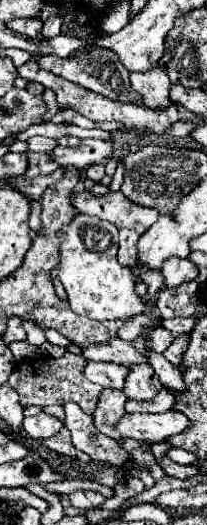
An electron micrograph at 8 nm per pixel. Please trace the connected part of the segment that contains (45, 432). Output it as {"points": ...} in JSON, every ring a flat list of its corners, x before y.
{"points":[[39,413,35,417,25,417,25,421,23,421,23,429,33,439,53,437,53,435,59,433,61,427,63,427,61,419,57,419,53,415,47,415,47,413]]}

